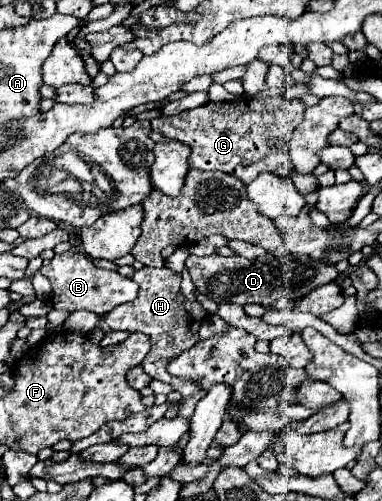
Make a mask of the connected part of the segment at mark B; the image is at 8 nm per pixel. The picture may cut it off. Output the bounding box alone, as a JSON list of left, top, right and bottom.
[39,251,137,313]

